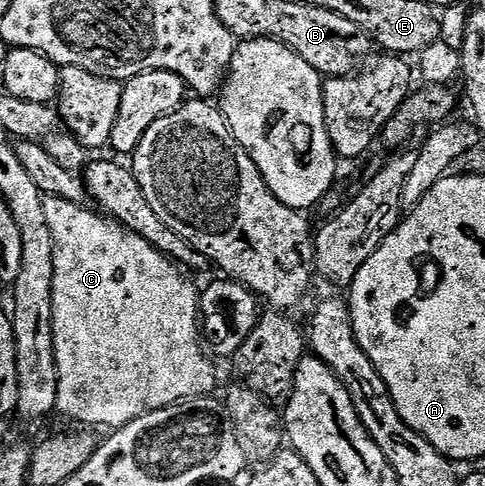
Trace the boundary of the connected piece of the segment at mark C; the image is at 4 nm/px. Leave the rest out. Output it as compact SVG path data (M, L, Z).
M46 197L44 215L48 215L48 227L52 227L54 240L54 278L52 279L52 331L54 332L54 351L58 368L58 407L57 412L79 421L79 426L107 425L107 430L119 429L136 420L140 415L151 413L174 405L177 401L186 401L189 397L204 397L215 392L214 369L200 336L200 289L189 281L191 278L160 250L152 247L148 239L136 235L117 221L95 211L86 209L85 204L77 205L68 199Z

